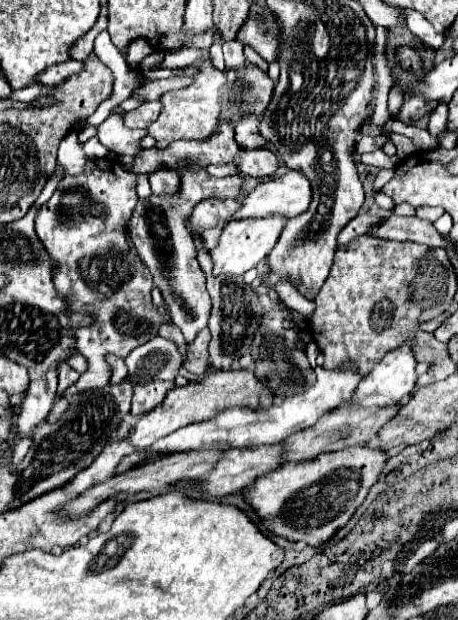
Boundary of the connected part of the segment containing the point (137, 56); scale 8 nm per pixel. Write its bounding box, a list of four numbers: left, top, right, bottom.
[128,39,152,63]

